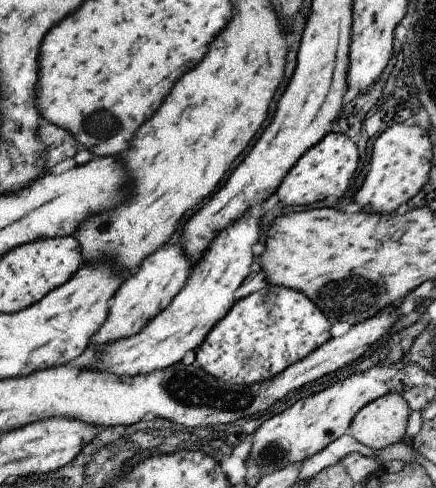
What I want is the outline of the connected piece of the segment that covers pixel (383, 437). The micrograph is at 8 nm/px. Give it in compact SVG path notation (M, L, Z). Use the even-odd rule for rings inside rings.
M385 394L355 414L347 434L359 444L381 452L393 444L403 442L409 416L409 402L401 394Z

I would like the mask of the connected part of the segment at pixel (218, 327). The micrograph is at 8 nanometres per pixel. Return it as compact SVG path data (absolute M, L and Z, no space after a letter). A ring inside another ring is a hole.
M265 286L263 290L235 300L229 314L215 324L215 328L207 334L205 342L195 350L195 364L203 368L217 380L235 386L255 386L259 382L267 382L287 370L289 366L301 362L309 354L313 354L319 346L329 342L329 318L301 292L289 290L283 286Z

